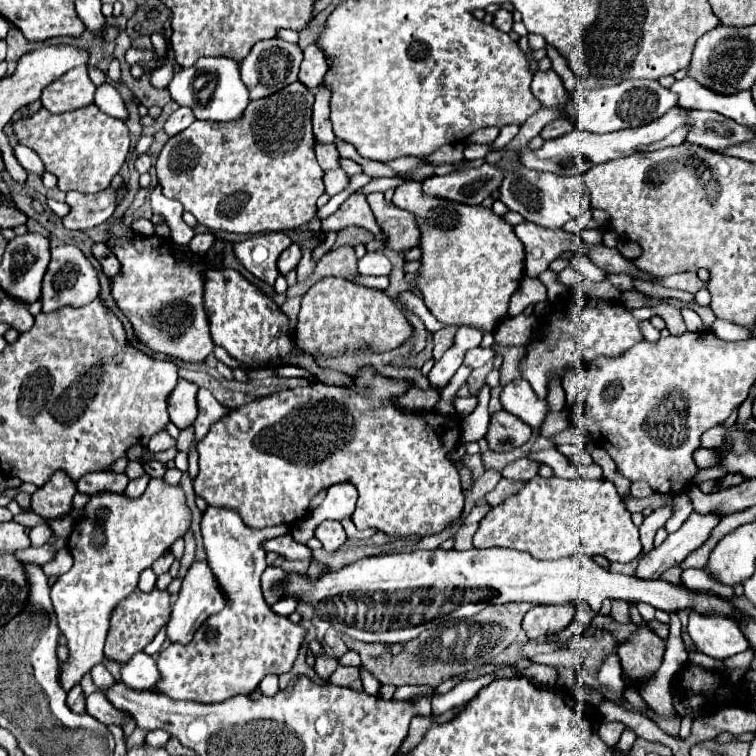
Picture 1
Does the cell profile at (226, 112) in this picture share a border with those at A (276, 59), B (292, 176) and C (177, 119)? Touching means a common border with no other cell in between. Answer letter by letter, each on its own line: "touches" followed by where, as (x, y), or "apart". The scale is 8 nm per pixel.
A: touches (244, 82)
B: touches (224, 121)
C: touches (190, 109)

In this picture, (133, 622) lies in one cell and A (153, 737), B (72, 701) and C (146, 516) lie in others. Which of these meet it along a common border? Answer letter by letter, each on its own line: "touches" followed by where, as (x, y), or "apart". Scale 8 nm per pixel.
A: apart
B: apart
C: touches (109, 622)

